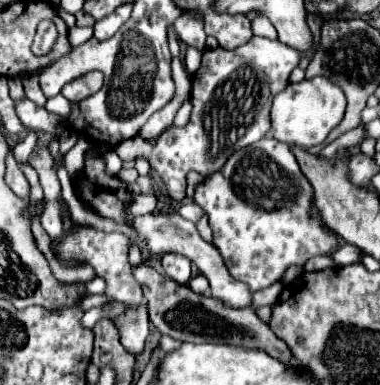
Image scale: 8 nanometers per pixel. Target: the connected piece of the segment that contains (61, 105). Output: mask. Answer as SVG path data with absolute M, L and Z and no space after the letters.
M56 95L56 97L48 99L48 101L46 101L46 109L48 109L50 113L56 113L56 115L64 117L64 119L68 119L70 113L72 113L70 101L68 101L66 97L62 97L62 95Z

